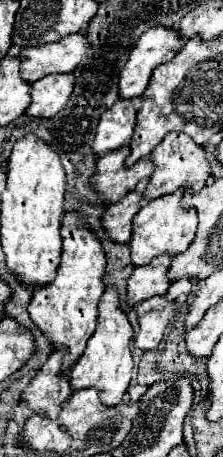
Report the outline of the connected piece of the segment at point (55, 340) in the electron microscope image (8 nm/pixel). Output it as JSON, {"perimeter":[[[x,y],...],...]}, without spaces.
{"perimeter":[[[76,212],[66,214],[62,220],[62,262],[58,266],[56,280],[40,288],[32,294],[32,300],[28,304],[28,314],[38,330],[44,332],[44,336],[50,340],[54,350],[66,348],[62,372],[68,372],[78,356],[82,356],[88,338],[92,336],[96,328],[96,316],[98,316],[98,302],[104,294],[104,268],[106,268],[106,256],[102,250],[102,244],[94,238],[94,234],[82,226],[80,216]]]}

